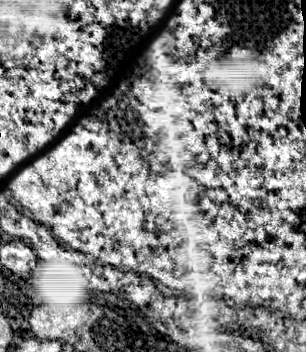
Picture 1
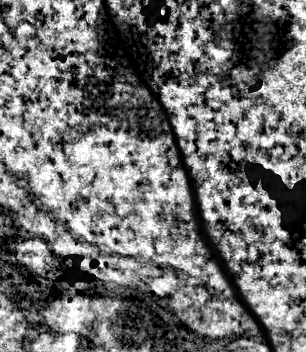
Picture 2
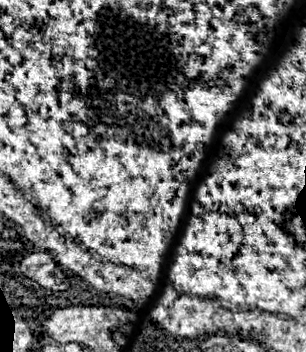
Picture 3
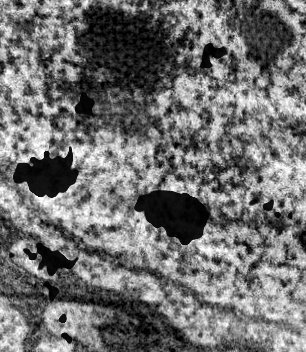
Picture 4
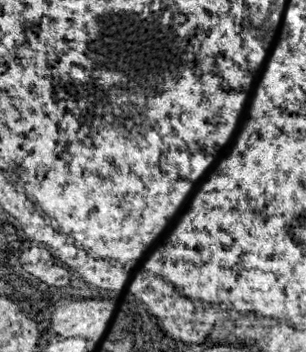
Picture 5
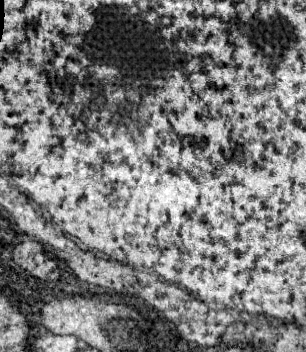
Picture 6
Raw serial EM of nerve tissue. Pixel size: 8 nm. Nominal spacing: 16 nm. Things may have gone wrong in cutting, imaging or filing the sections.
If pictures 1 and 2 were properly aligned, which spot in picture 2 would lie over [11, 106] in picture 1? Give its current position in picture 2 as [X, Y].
[10, 87]

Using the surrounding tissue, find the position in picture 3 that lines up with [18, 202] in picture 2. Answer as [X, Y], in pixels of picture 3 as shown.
[23, 217]

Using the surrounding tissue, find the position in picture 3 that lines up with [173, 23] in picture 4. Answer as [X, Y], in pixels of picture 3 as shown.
[181, 33]

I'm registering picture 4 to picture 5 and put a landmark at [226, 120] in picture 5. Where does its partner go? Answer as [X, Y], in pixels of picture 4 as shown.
[214, 116]

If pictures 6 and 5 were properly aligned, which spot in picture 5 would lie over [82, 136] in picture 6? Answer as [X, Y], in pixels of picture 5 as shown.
[88, 140]

